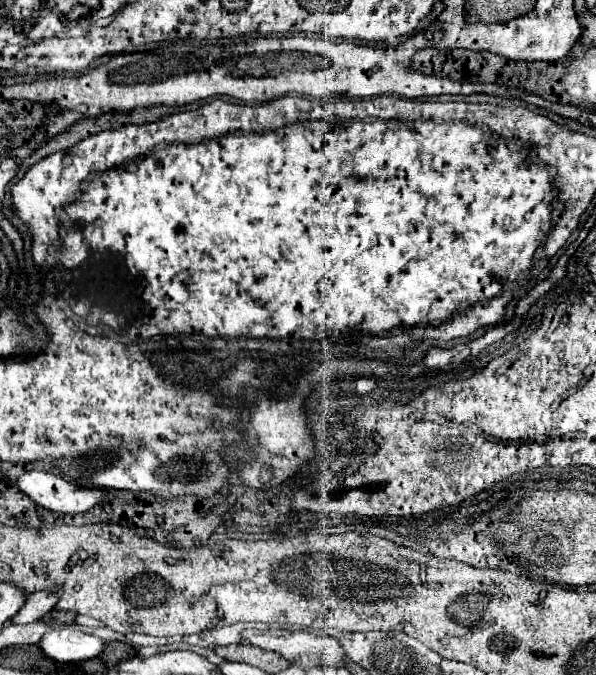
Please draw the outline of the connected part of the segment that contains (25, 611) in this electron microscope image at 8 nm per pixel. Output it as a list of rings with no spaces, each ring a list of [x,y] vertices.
[[[44,590],[44,592],[34,592],[28,596],[26,604],[20,608],[20,612],[12,618],[14,624],[30,624],[40,618],[44,618],[50,610],[54,610],[58,602],[58,592],[54,590]]]

